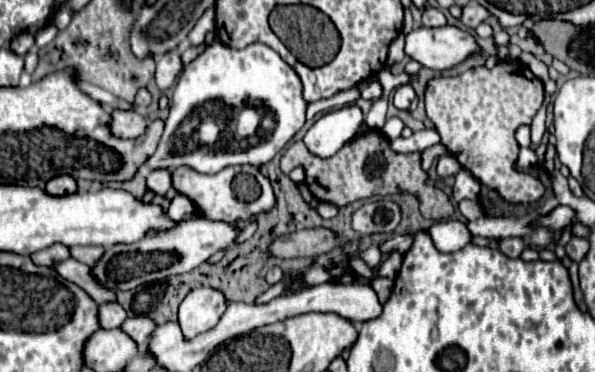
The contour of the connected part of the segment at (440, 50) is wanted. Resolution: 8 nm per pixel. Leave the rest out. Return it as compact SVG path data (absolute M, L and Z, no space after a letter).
M453 25L437 29L419 27L407 33L405 53L423 67L445 71L463 63L467 57L481 53L481 47L471 33Z

